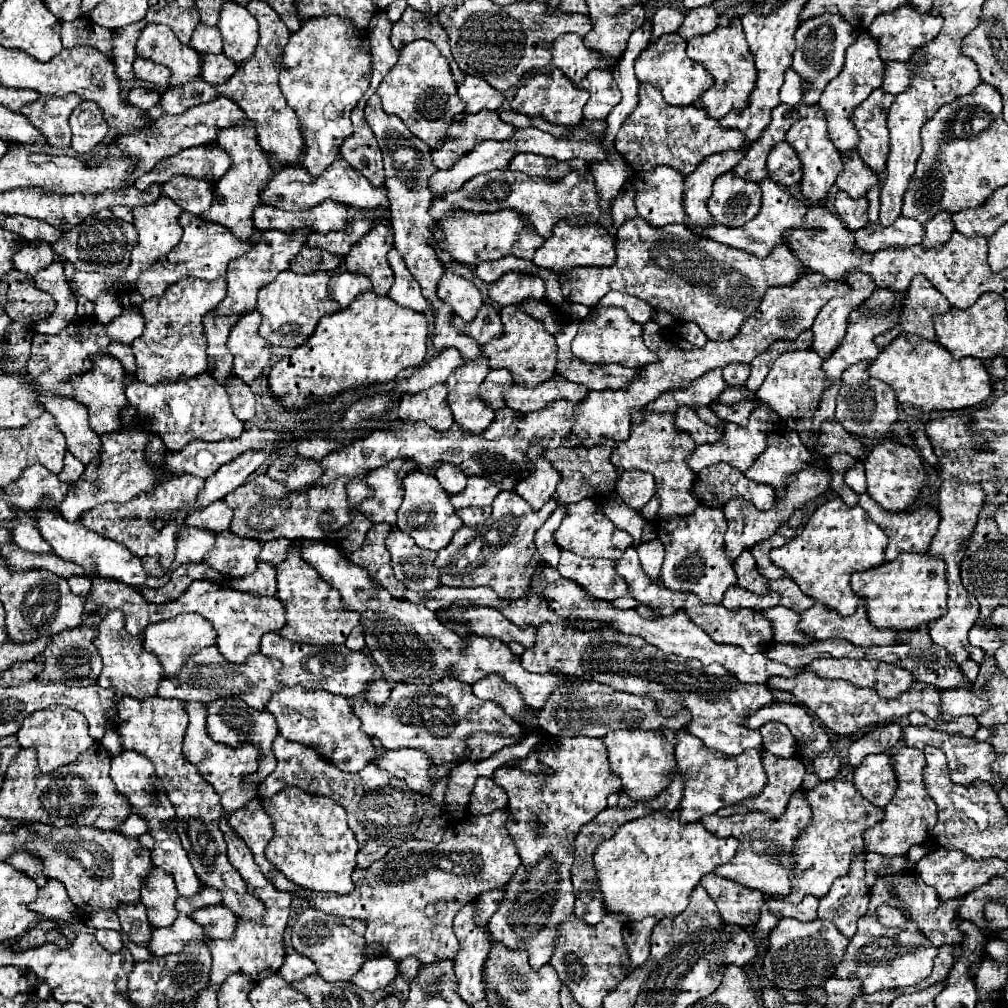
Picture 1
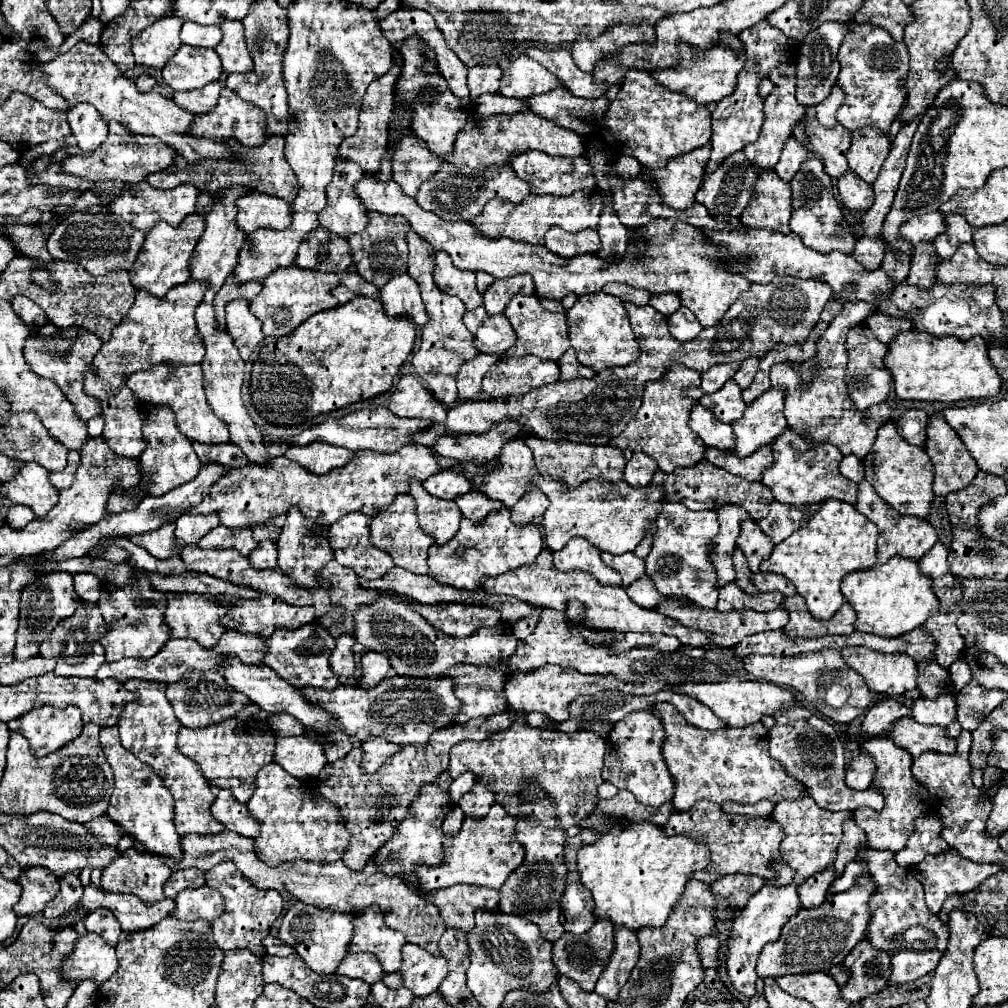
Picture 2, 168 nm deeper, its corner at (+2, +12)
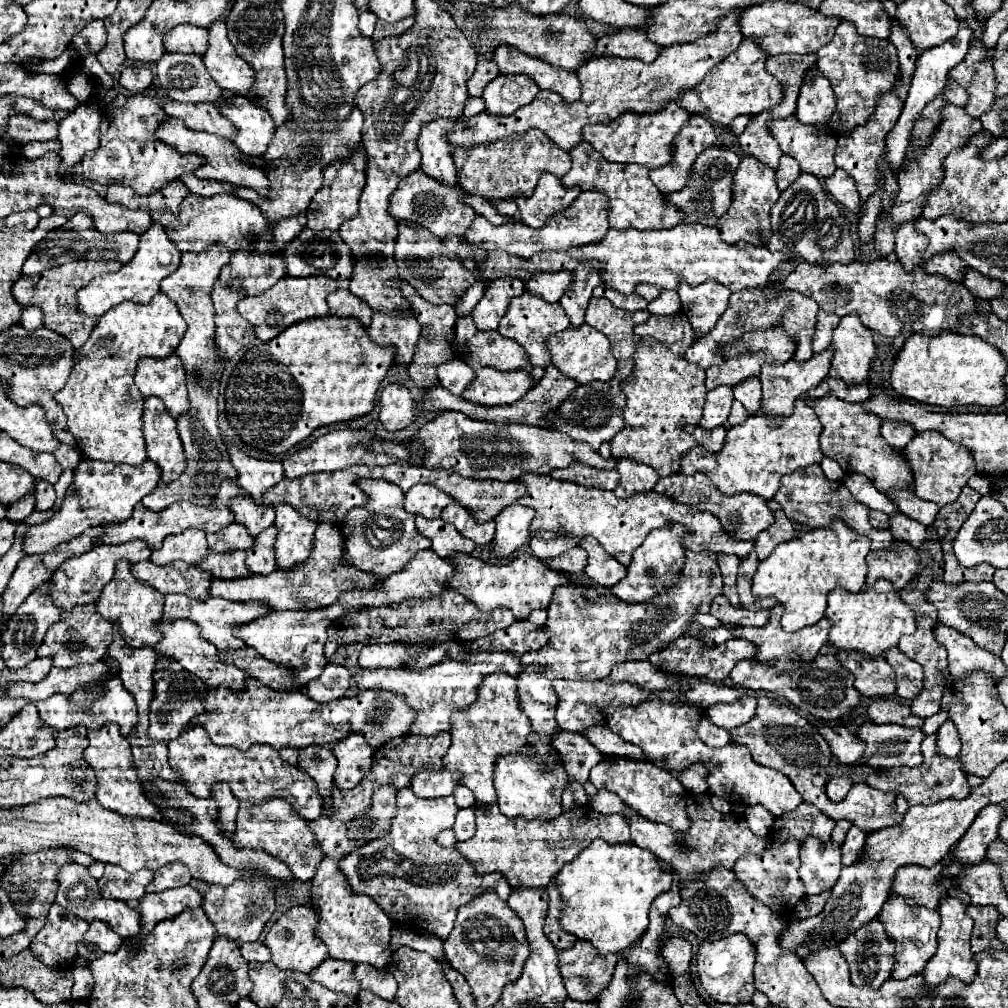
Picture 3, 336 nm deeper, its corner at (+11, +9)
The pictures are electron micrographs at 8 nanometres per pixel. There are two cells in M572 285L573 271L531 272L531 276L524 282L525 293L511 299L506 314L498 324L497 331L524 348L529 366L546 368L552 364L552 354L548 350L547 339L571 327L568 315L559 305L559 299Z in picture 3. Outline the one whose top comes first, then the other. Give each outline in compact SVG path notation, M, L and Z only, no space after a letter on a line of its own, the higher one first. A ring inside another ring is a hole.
M573 271L531 272L524 282L525 292L537 295L545 303L557 303L573 285Z
M525 292L511 299L497 331L524 348L529 366L546 368L552 364L552 354L548 350L547 339L558 332L565 331L568 327L571 327L570 319L559 302L545 303L544 299L537 295Z

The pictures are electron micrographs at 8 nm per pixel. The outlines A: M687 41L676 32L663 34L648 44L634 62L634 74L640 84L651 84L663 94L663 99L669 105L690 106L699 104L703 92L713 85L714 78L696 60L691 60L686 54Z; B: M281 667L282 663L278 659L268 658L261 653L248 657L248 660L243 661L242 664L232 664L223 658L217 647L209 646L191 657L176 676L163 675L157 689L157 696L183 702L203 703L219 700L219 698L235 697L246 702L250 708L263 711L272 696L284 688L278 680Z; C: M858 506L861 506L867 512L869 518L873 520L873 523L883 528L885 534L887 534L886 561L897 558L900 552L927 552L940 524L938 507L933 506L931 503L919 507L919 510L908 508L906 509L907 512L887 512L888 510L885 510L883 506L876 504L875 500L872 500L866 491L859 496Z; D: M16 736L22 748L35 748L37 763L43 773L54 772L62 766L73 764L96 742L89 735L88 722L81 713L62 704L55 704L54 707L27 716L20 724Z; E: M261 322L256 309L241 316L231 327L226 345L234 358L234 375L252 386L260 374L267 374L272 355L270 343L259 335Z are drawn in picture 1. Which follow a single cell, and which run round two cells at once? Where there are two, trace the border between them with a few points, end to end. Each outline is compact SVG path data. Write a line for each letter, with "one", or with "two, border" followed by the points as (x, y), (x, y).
A: one
B: one
C: one
D: one
E: one

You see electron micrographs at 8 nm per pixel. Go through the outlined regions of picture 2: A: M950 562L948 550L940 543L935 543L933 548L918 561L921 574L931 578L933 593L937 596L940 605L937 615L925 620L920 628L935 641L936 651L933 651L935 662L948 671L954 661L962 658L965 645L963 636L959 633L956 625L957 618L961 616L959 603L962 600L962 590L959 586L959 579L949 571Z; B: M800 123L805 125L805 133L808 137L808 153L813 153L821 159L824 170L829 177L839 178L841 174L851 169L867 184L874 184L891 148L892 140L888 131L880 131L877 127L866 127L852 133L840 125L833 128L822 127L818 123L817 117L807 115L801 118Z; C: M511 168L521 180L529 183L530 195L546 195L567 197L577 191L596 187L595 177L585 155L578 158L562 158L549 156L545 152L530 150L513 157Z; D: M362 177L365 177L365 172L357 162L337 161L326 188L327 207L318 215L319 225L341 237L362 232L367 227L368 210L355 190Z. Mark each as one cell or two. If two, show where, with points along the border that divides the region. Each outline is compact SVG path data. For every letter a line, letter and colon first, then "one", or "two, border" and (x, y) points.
A: one
B: two, border (851, 132), (850, 142), (845, 155), (849, 168)
C: one
D: one

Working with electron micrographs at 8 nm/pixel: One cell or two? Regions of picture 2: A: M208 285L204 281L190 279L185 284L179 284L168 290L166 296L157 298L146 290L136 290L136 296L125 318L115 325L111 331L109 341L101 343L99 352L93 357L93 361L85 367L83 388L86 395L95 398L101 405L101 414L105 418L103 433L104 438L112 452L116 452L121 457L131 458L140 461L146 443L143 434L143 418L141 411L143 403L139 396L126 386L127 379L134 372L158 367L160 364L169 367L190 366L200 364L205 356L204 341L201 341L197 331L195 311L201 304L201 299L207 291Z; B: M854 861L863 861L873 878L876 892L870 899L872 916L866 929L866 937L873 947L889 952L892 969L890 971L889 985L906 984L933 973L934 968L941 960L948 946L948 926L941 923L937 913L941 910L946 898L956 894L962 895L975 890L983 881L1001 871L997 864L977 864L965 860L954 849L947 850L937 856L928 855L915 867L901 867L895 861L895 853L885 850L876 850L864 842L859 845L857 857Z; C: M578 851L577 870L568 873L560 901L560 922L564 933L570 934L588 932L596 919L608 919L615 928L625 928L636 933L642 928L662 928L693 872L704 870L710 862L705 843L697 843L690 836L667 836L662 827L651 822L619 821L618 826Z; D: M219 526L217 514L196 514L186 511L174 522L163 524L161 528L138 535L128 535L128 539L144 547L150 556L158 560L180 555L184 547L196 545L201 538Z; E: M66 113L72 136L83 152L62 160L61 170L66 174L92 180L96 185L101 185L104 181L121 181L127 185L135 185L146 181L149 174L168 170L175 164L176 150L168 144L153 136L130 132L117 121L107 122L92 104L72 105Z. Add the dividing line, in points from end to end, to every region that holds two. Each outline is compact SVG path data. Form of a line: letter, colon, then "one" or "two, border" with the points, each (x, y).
A: one
B: two, border (911, 868), (912, 875), (923, 888), (926, 905), (936, 913)
C: two, border (575, 871), (578, 873), (579, 881), (592, 897), (592, 914), (595, 919)
D: two, border (173, 522), (175, 542), (183, 547)
E: two, border (108, 122), (105, 139), (95, 149), (83, 153)

